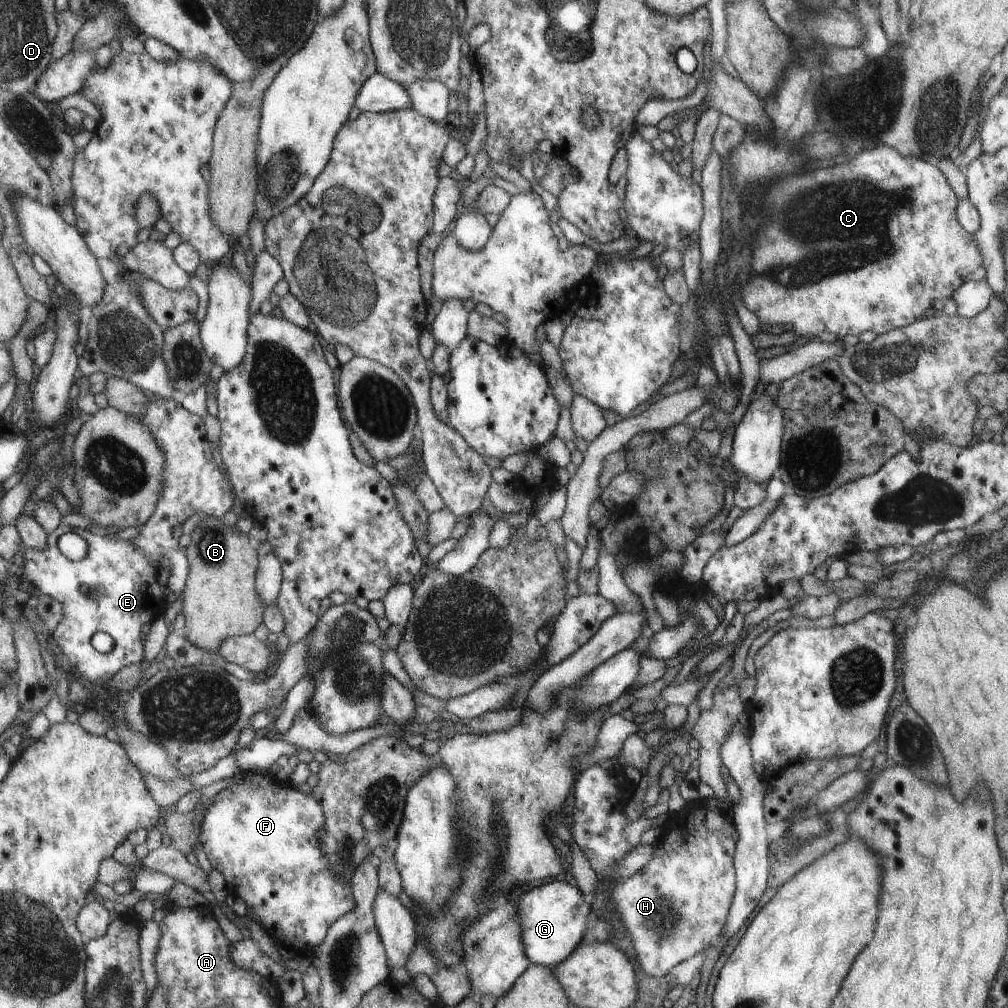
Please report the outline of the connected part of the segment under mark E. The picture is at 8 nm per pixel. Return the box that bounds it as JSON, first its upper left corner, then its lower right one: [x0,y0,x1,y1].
[19,525,167,688]

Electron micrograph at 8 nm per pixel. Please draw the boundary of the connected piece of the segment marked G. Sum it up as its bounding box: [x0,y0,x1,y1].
[515,880,589,968]

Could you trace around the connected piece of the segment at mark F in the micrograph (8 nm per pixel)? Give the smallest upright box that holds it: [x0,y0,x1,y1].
[200,772,354,956]

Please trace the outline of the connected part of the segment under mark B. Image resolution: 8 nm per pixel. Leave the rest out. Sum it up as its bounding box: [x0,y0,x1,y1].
[181,515,264,650]

